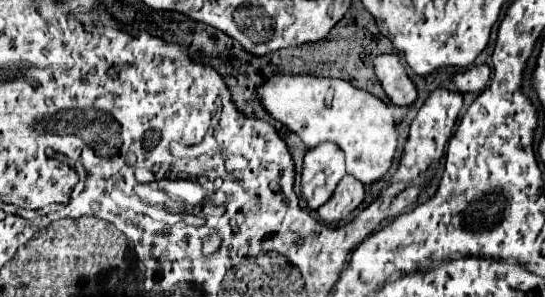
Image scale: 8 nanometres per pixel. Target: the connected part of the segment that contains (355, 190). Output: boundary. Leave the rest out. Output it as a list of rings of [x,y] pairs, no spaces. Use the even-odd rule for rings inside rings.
[[[345,175],[335,193],[331,195],[331,199],[319,207],[319,217],[325,221],[325,223],[337,223],[337,221],[343,221],[353,209],[357,209],[363,201],[363,195],[365,195],[365,189],[363,189],[363,183],[357,181],[355,177],[351,175]]]

